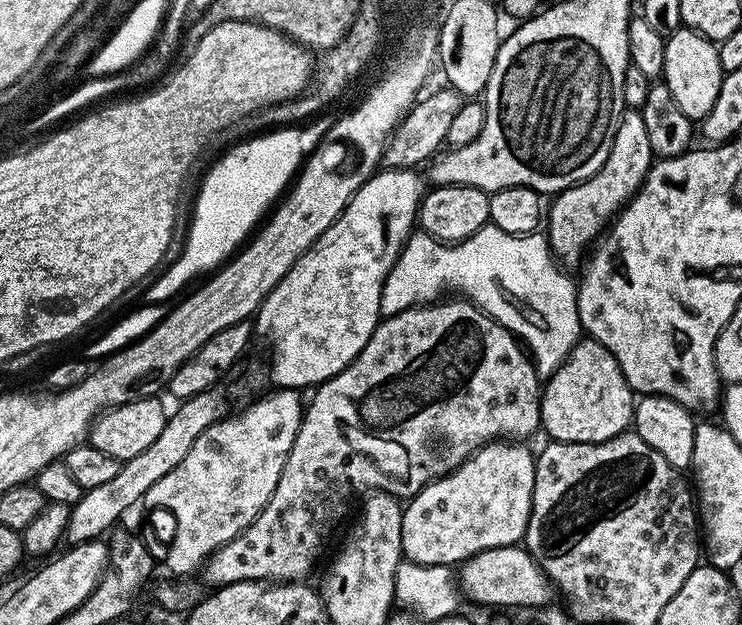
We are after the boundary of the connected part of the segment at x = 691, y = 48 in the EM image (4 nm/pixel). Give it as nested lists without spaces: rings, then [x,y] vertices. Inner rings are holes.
[[[680,27],[673,36],[665,39],[666,62],[664,63],[663,83],[668,85],[670,94],[674,94],[674,102],[694,122],[703,121],[710,114],[714,102],[718,102],[720,87],[725,72],[718,62],[718,47],[713,41],[707,40],[693,28]]]

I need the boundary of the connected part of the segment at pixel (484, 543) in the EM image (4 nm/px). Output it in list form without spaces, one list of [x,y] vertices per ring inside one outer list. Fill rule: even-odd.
[[[489,442],[476,449],[465,464],[448,476],[439,476],[403,505],[402,556],[405,561],[426,566],[459,565],[482,550],[520,544],[524,539],[534,498],[536,456],[524,442]]]

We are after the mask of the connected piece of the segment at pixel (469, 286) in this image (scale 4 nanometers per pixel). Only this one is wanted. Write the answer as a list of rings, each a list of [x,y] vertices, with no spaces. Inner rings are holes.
[[[489,222],[482,230],[478,230],[460,244],[442,244],[433,236],[416,230],[409,236],[390,274],[384,279],[380,314],[381,317],[387,318],[403,312],[406,308],[431,304],[445,294],[459,294],[523,341],[536,365],[537,376],[547,378],[555,374],[558,366],[562,366],[562,362],[582,336],[580,315],[576,305],[577,285],[566,273],[560,271],[564,270],[548,247],[547,235],[539,231],[529,232],[526,236],[515,236],[506,234],[506,230]]]

